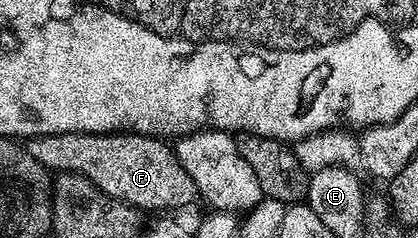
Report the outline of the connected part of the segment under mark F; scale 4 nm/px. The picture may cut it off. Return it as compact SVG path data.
M116 132L114 134L46 134L40 138L28 141L26 143L27 150L34 158L47 167L51 172L70 172L72 174L84 174L94 186L101 192L105 192L109 196L113 196L117 200L127 202L131 206L136 206L141 212L148 212L147 210L159 210L155 212L163 212L166 206L187 206L191 201L197 198L196 189L193 180L190 178L188 172L182 167L175 156L175 151L162 138L153 138L149 134L128 134L126 132Z

